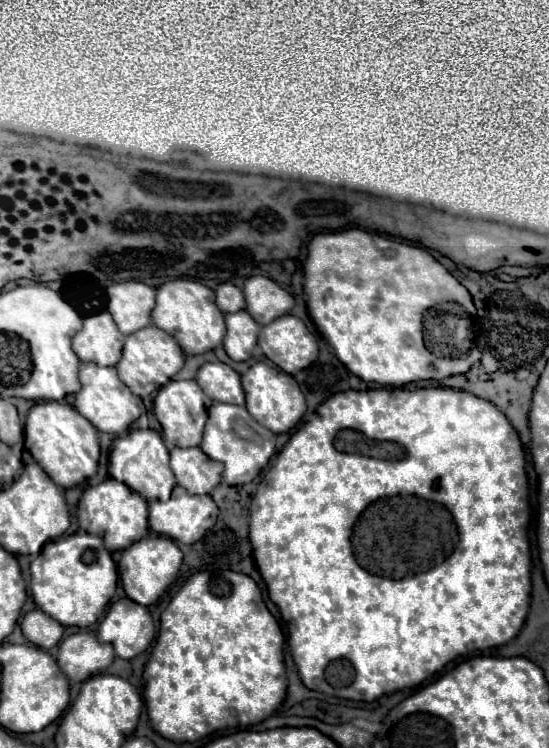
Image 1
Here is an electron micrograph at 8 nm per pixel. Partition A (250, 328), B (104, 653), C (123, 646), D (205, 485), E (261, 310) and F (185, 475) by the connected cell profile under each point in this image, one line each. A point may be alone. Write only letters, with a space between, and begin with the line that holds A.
A
B
C
D F
E

